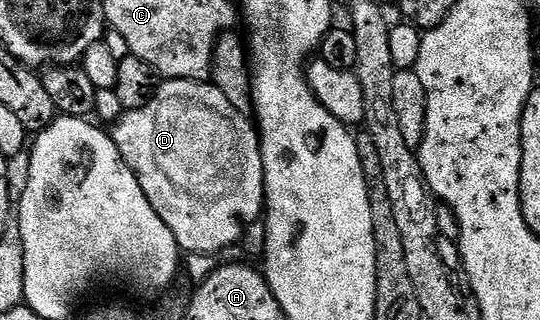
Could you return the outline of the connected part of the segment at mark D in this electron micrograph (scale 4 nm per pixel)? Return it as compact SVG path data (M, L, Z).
M170 79L156 88L156 96L142 109L124 111L111 128L112 140L126 165L138 177L142 193L166 221L181 252L212 255L232 247L252 222L265 214L264 165L260 133L249 116L238 113L210 81Z

